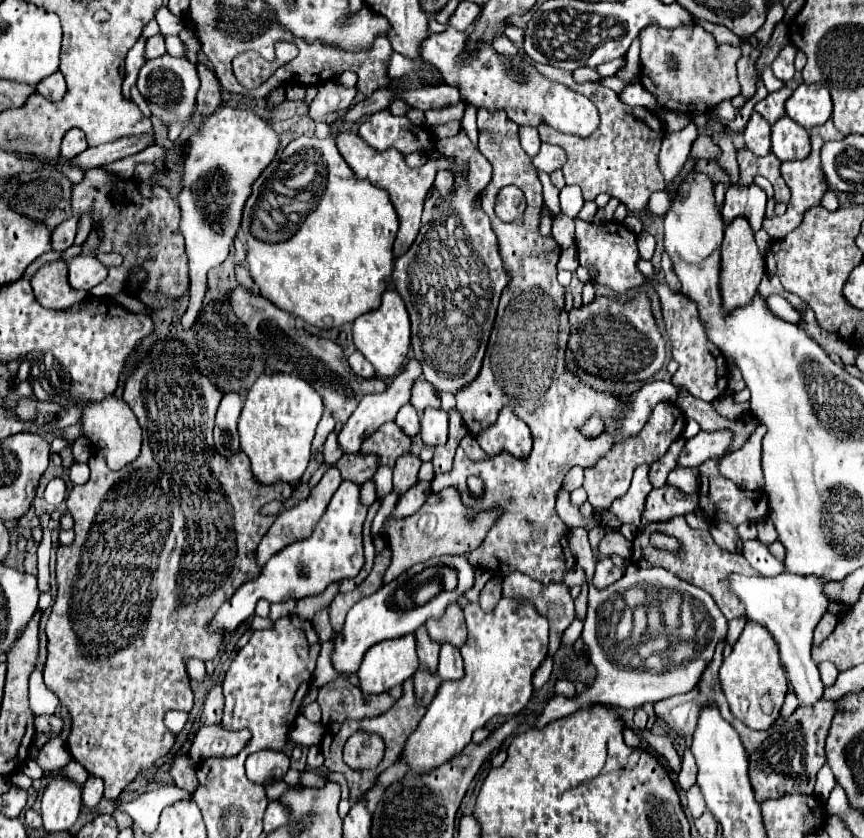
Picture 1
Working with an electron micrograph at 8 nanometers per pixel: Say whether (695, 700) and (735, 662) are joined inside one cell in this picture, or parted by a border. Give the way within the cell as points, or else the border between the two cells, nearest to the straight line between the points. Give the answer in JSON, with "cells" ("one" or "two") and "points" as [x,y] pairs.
{"cells":"two","points":[[723,658],[721,669],[719,670],[719,680],[721,683],[722,691],[726,696],[730,711],[732,712],[734,721]]}

